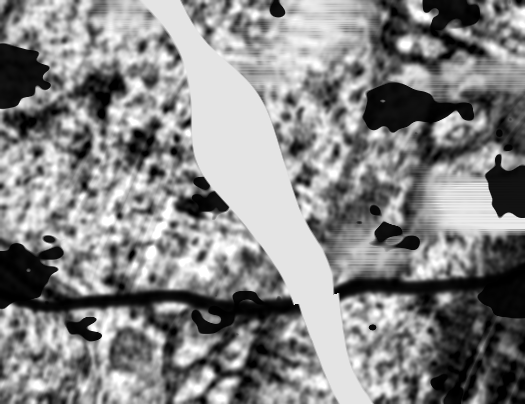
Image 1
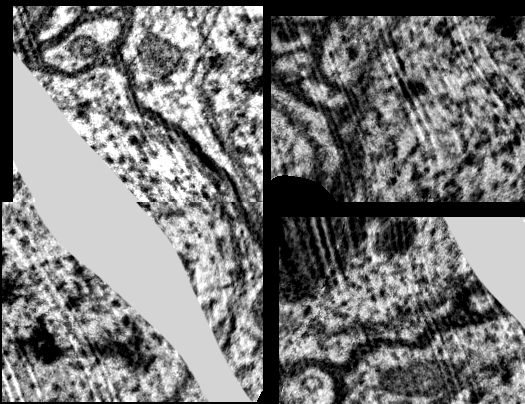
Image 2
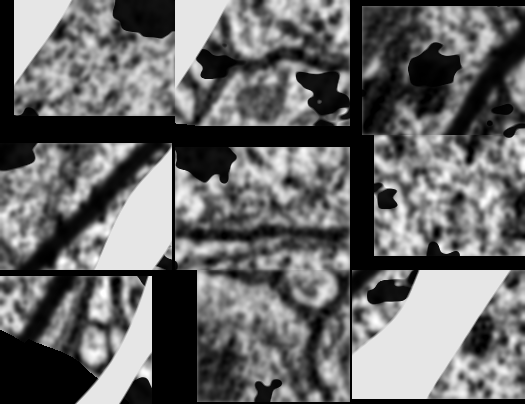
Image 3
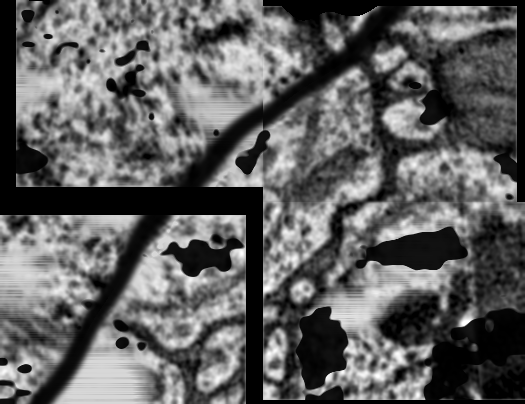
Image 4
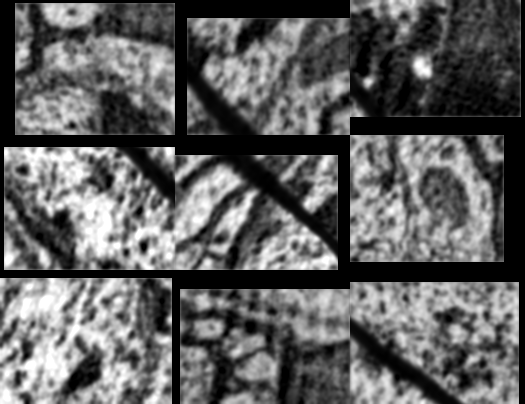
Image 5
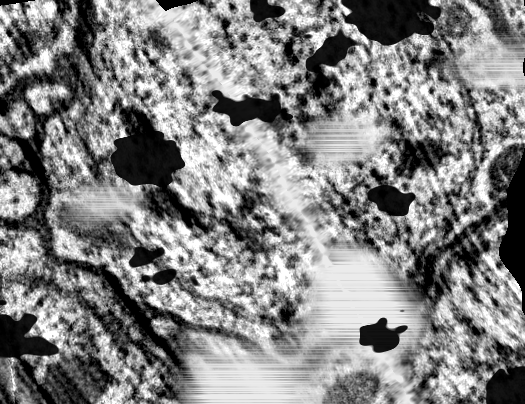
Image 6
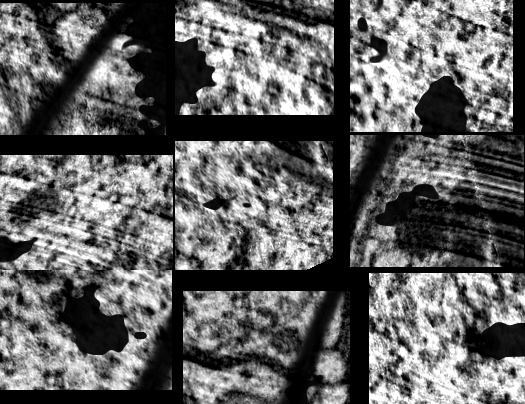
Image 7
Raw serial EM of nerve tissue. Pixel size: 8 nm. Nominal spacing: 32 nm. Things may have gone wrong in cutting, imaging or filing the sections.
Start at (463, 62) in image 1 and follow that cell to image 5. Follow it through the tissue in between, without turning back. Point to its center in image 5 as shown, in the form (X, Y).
(243, 341)

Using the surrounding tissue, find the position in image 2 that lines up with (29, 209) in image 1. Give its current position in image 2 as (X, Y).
(199, 229)

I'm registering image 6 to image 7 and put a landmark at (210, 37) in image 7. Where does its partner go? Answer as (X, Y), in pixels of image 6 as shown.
(478, 296)

